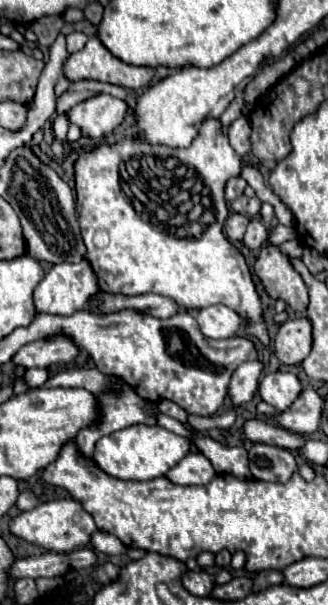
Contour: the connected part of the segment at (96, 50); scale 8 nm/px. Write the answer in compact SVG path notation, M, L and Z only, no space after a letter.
M91 36L83 50L69 54L63 64L63 74L69 82L99 80L137 90L141 86L149 86L153 78L153 68L125 64L123 60L115 58L97 36Z

